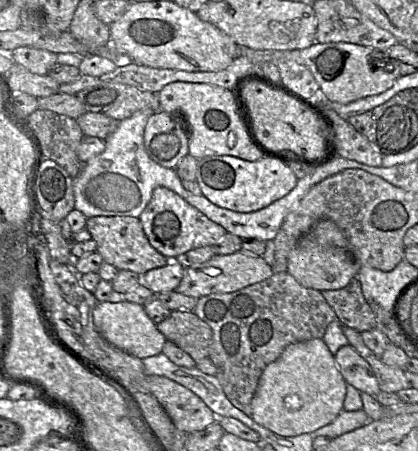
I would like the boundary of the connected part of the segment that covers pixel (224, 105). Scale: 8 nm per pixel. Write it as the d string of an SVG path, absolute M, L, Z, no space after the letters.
M176 81L167 84L157 95L160 111L175 113L173 116L180 115L179 117L188 122L188 154L197 160L213 155L228 155L247 161L262 158L247 138L228 89L208 83Z

